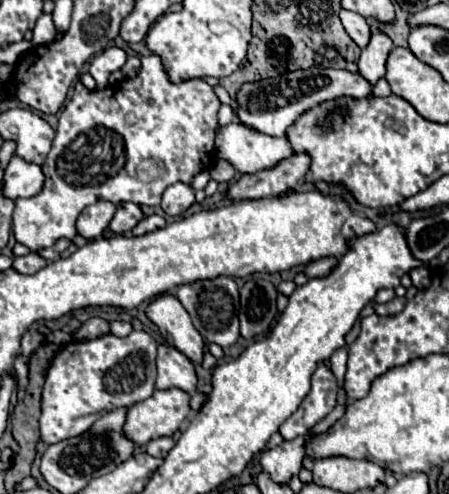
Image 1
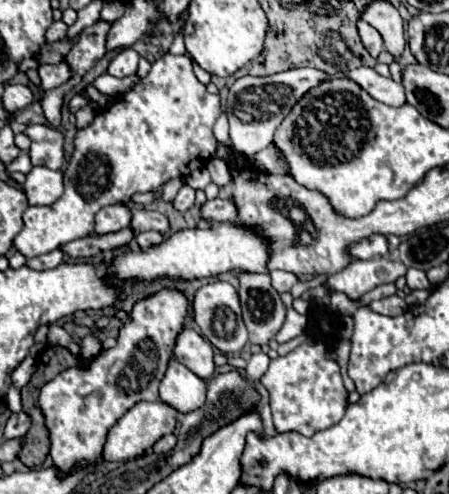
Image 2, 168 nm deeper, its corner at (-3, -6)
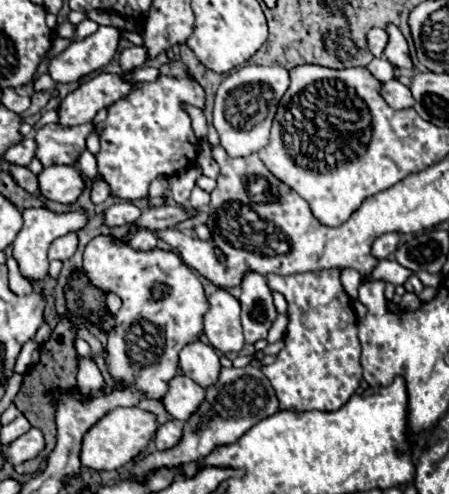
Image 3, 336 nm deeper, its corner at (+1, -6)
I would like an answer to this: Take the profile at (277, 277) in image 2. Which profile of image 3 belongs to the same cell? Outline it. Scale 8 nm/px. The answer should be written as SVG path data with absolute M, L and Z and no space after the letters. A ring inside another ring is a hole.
M324 269L316 273L266 275L268 287L280 291L288 301L290 323L284 349L262 373L270 379L280 409L288 411L338 411L356 391L362 379L360 341L356 339L356 315L350 297L342 289L340 271Z

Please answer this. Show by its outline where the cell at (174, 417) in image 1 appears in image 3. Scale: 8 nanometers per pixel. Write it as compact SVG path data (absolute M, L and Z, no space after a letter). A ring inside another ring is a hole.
M116 407L104 419L100 419L86 435L82 441L82 455L80 461L84 467L96 469L96 471L112 471L120 469L128 461L136 459L152 439L152 435L158 429L156 415L150 411L144 411L140 407Z

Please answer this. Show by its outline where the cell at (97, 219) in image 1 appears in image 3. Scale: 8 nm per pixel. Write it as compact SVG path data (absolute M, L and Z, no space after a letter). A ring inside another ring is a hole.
M120 201L120 203L114 203L106 209L104 213L104 223L108 227L116 227L116 225L130 225L134 223L138 217L140 217L140 209L134 205L134 203L128 203L128 201Z

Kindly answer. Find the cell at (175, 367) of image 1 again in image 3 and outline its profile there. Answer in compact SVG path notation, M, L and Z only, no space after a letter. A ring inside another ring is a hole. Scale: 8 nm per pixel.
M186 375L172 377L168 383L168 391L162 397L164 409L178 421L186 421L202 401L204 401L204 389Z

